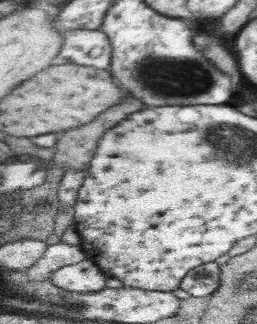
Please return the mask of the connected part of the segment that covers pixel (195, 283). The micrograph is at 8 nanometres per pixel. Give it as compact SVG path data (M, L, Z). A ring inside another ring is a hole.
M216 262L206 263L193 269L183 280L182 289L193 296L207 297L222 286L222 265Z

